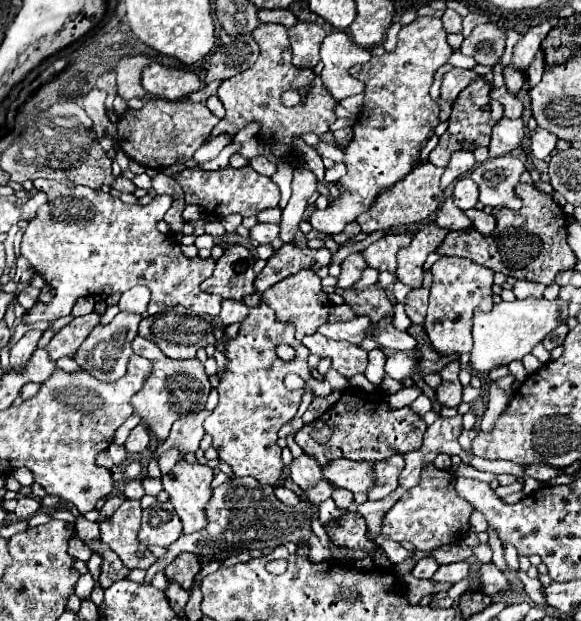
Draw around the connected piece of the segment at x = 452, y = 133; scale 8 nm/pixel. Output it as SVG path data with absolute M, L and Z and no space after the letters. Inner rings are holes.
M478 76L460 92L460 96L456 98L456 102L452 106L452 114L448 118L448 130L440 136L440 144L430 152L428 160L434 166L446 168L450 162L450 154L454 154L458 150L474 152L480 146L488 146L492 126L496 124L496 120L500 120L504 116L504 108L498 106L498 102L490 98L490 90L492 90L492 84L486 82L484 76Z

